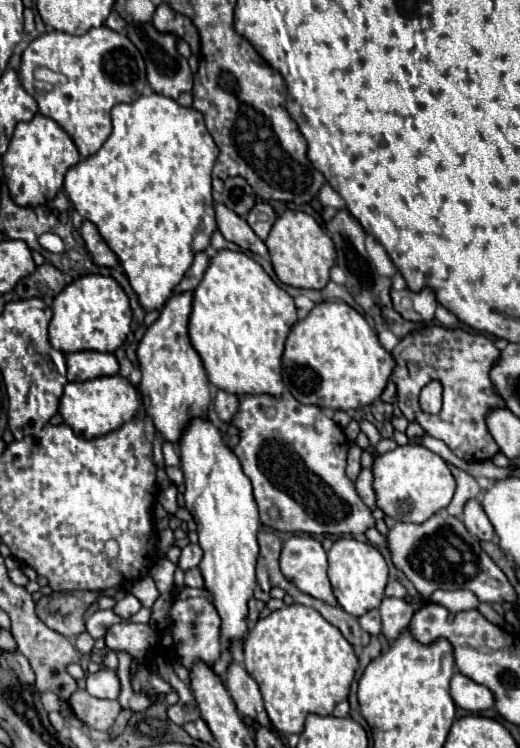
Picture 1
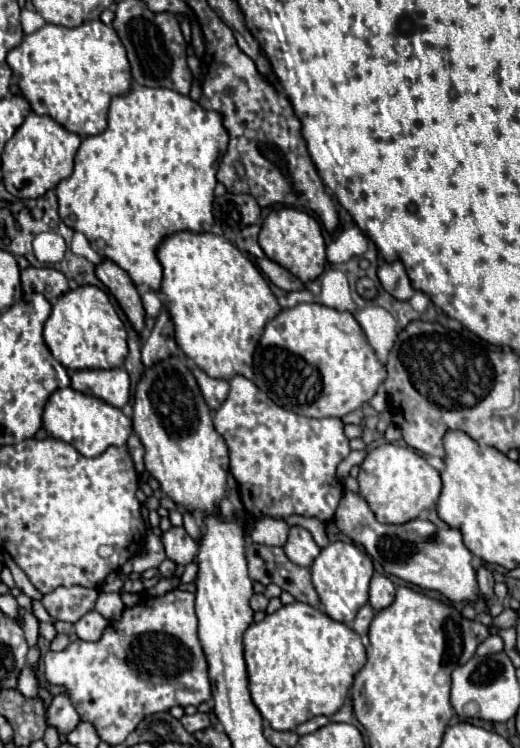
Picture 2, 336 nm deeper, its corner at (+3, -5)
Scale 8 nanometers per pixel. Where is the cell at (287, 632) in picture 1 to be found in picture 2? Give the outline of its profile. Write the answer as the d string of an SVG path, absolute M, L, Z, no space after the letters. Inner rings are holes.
M292 602L274 614L268 614L262 622L248 626L244 632L244 658L250 694L260 714L274 730L294 730L318 714L332 716L342 708L356 672L366 664L366 650L360 642L360 636L352 628L328 618L314 606Z

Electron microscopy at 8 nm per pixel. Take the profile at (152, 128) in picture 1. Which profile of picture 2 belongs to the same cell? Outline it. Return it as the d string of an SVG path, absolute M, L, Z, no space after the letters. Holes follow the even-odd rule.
M146 86L132 88L128 96L112 98L108 128L102 134L82 140L72 176L60 180L56 186L60 218L68 228L82 232L102 258L108 258L126 270L136 286L144 284L152 290L160 290L162 266L156 254L162 240L184 230L196 234L212 230L216 170L226 146L228 134L222 126L220 114L202 110L198 102L176 90ZM96 238L102 238L106 246L98 248Z

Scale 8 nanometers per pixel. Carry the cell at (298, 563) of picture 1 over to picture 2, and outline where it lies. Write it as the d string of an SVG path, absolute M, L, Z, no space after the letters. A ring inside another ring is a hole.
M292 526L284 552L296 566L310 568L314 558L320 554L320 548L316 546L316 542L312 540L308 530L304 530L300 526Z

